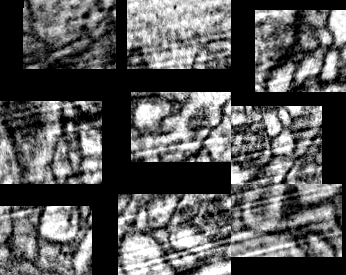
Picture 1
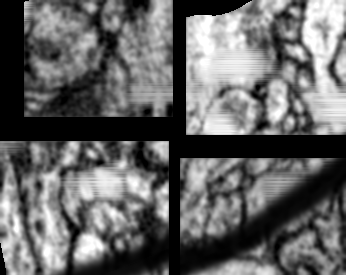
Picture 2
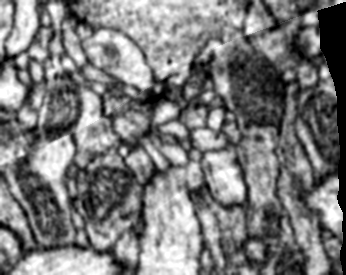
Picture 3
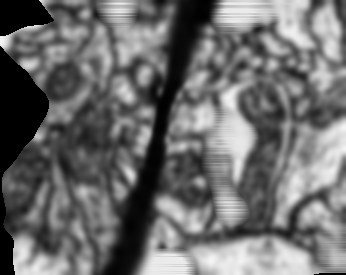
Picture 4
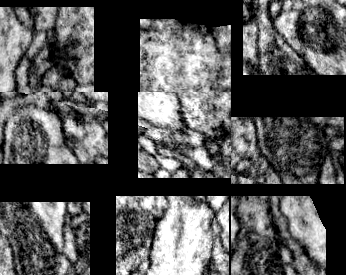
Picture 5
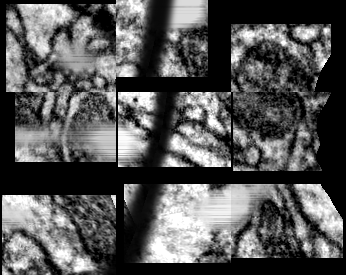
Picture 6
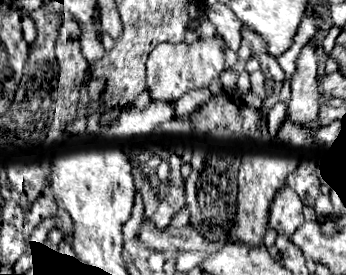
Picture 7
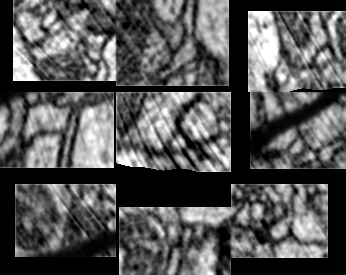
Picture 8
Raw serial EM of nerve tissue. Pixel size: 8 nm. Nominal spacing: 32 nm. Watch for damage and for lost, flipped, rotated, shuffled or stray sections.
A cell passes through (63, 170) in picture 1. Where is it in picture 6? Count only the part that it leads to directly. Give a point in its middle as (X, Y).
(238, 139)

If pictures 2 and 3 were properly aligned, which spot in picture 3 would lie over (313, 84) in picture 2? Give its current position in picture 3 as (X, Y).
(39, 22)

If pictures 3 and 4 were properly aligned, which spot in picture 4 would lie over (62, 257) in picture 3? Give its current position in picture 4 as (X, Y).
(242, 240)

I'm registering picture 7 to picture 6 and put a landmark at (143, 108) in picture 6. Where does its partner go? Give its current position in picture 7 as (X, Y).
(170, 95)

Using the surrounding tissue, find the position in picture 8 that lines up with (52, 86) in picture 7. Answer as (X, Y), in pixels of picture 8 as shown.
(98, 226)

